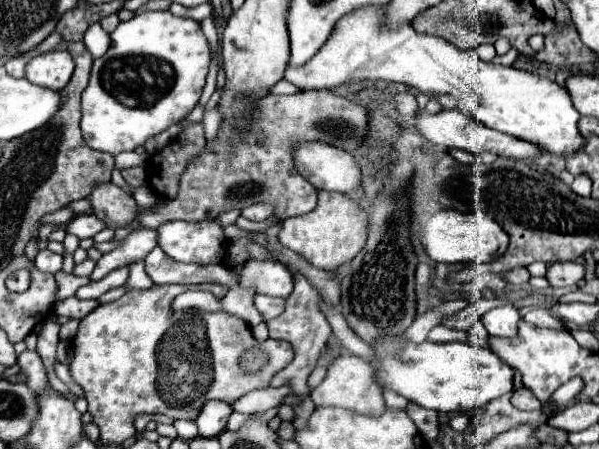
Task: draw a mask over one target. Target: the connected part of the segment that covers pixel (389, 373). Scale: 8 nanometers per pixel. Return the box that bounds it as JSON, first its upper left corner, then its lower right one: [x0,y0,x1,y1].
[373,337,515,413]

